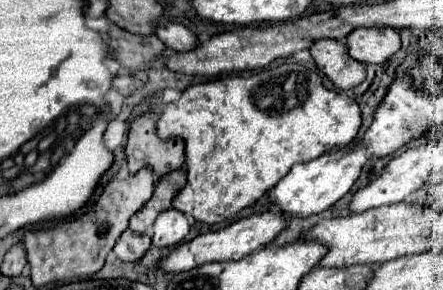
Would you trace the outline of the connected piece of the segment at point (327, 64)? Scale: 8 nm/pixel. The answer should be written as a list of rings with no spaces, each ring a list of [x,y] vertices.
[[[317,40],[309,48],[317,68],[341,90],[355,88],[365,80],[365,66],[355,62],[337,40]]]

